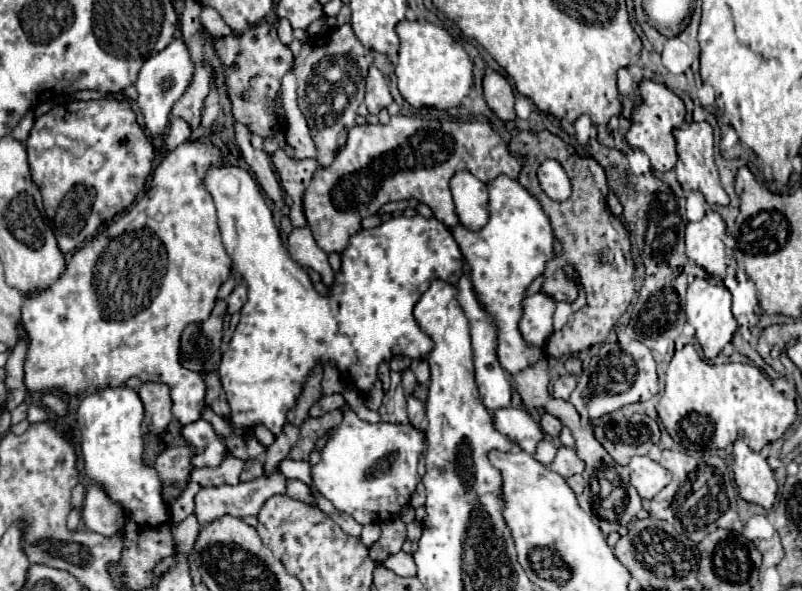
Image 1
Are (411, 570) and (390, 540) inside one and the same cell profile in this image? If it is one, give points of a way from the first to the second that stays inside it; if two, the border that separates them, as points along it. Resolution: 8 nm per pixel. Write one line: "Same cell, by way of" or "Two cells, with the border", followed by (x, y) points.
Two cells, with the border (377, 563), (381, 562), (382, 560), (385, 560), (387, 557), (389, 557), (389, 555), (394, 555), (395, 553), (402, 551)

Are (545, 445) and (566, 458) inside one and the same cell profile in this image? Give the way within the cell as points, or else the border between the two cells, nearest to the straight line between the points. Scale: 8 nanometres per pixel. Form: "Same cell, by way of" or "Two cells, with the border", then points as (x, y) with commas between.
Two cells, with the border (548, 466), (551, 465), (551, 463), (554, 461), (554, 458), (556, 457), (558, 445)

